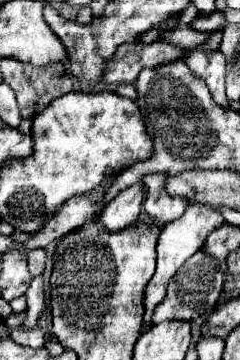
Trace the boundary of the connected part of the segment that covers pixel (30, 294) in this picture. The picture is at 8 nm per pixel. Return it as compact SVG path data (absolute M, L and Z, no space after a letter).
M35 276L29 284L29 290L27 290L27 320L23 322L24 328L33 329L43 308L45 308L45 298L43 298L43 276Z

